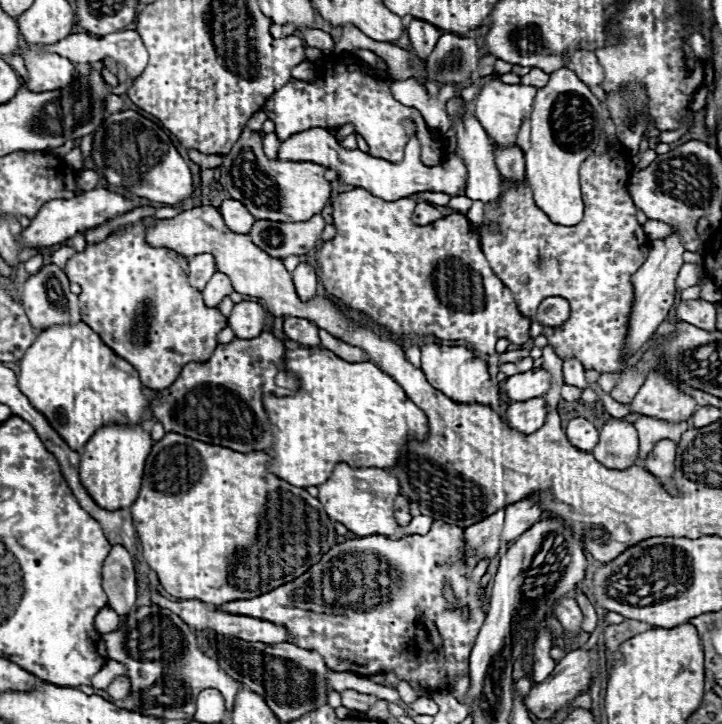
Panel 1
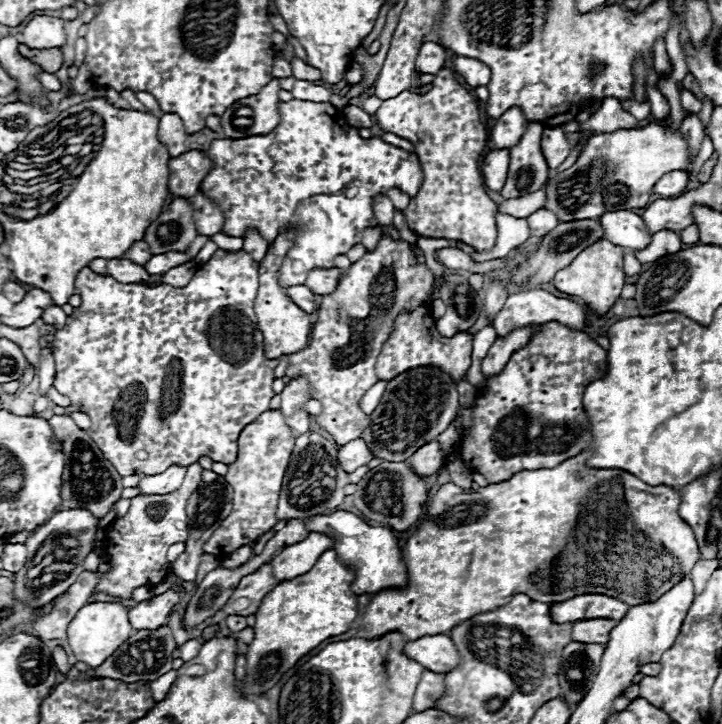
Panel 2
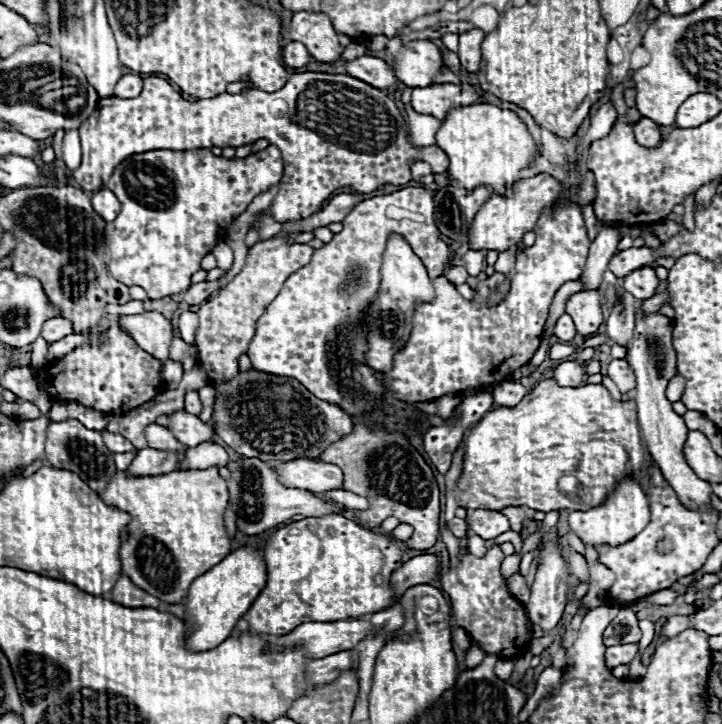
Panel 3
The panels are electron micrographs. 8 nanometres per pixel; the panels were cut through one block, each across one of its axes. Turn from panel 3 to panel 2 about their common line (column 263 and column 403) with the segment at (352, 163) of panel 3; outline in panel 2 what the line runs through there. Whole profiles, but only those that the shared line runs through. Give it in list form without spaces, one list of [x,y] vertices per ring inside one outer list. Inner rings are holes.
[[[442,68],[434,76],[432,90],[426,94],[412,94],[412,92],[404,90],[396,98],[384,100],[380,110],[374,114],[374,120],[378,122],[378,126],[384,132],[390,132],[390,134],[410,140],[414,144],[414,150],[416,150],[420,162],[422,162],[424,184],[422,184],[420,192],[410,200],[408,208],[404,210],[408,228],[414,234],[424,236],[424,238],[460,240],[460,242],[472,246],[476,252],[490,252],[496,244],[496,238],[498,238],[498,226],[494,220],[494,212],[498,206],[486,194],[486,188],[482,184],[480,170],[478,170],[478,160],[482,156],[484,146],[487,145],[488,136],[486,136],[484,124],[480,122],[478,104],[474,102],[472,94],[462,84],[458,84],[452,70]]]

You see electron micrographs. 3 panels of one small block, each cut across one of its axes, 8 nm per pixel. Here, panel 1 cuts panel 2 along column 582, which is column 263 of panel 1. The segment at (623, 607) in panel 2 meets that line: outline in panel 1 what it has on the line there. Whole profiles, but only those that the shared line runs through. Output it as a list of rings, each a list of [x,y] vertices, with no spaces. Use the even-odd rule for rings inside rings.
[[[434,520],[426,536],[414,534],[402,540],[390,540],[380,534],[358,540],[346,538],[346,542],[336,544],[300,578],[278,586],[268,594],[250,600],[232,600],[214,608],[286,626],[290,642],[320,652],[330,670],[360,676],[396,672],[400,680],[406,680],[412,686],[422,684],[430,692],[436,692],[448,688],[454,676],[468,674],[468,658],[478,626],[484,622],[482,588],[470,578],[476,566],[474,552],[466,554],[466,566],[450,566],[452,556],[460,548],[462,528],[440,520]],[[444,582],[452,584],[460,600],[460,610],[450,610],[442,596]],[[314,586],[320,586],[316,598],[310,594]],[[344,594],[372,598],[372,606],[368,606],[368,610],[354,610],[354,606],[344,608]],[[464,606],[470,606],[470,620],[462,618]],[[420,610],[438,626],[444,640],[442,652],[432,646]]]

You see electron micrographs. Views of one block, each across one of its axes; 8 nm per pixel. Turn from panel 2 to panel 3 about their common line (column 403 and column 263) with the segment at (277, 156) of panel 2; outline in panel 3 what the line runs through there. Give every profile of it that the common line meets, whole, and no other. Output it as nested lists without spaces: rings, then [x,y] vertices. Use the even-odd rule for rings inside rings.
[[[270,144],[268,148],[264,148],[264,150],[260,150],[260,152],[254,152],[254,154],[246,156],[246,158],[238,158],[238,160],[234,160],[234,158],[228,160],[228,158],[222,158],[222,156],[214,156],[208,148],[204,148],[204,150],[192,150],[192,152],[150,150],[150,152],[134,154],[132,158],[126,158],[126,160],[112,172],[112,178],[110,178],[110,182],[108,182],[108,190],[112,190],[112,192],[116,194],[116,198],[120,200],[120,204],[122,204],[122,210],[120,210],[120,214],[116,216],[116,220],[112,220],[112,222],[108,224],[108,232],[110,232],[110,262],[108,262],[108,270],[110,270],[110,274],[112,274],[118,282],[122,282],[122,284],[126,284],[126,286],[142,286],[142,288],[146,290],[146,294],[148,294],[150,300],[168,298],[168,296],[174,296],[174,294],[184,292],[184,290],[190,286],[190,276],[200,270],[202,258],[204,258],[206,254],[210,254],[212,248],[214,248],[218,242],[224,240],[228,226],[248,208],[248,204],[250,204],[258,194],[262,194],[262,192],[268,190],[270,186],[276,186],[276,184],[280,182],[280,178],[282,178],[282,156],[280,156],[280,150],[278,150],[276,146],[272,146],[272,144]]]

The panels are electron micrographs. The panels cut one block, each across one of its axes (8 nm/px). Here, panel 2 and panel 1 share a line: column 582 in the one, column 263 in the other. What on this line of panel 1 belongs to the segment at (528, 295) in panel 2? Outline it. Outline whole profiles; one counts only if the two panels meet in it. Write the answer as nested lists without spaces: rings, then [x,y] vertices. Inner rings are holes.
[[[256,302],[234,304],[232,314],[228,316],[228,326],[234,330],[236,338],[250,340],[256,338],[266,322],[266,310]]]

